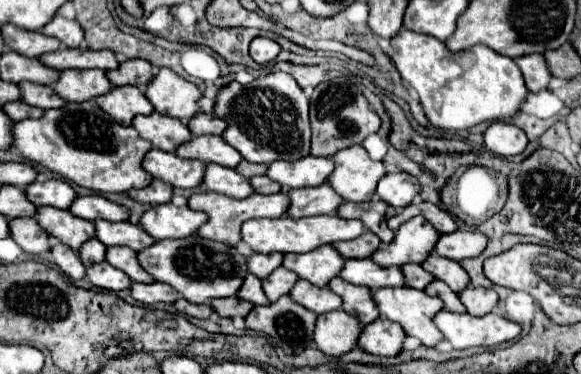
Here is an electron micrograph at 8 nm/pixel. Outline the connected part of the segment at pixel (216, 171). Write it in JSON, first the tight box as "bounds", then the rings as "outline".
{"bounds":[202,164,254,198],"outline":[[[220,164],[206,166],[202,188],[210,190],[210,192],[226,194],[230,198],[248,198],[250,194],[254,194],[248,178],[238,174],[234,168],[226,168]]]}

